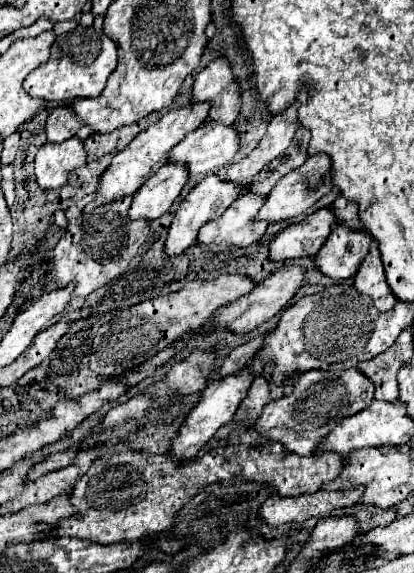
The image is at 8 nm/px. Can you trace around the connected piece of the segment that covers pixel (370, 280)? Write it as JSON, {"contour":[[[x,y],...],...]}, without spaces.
{"contour":[[[375,244],[371,246],[363,264],[359,266],[359,272],[355,276],[355,288],[361,294],[371,296],[375,308],[381,312],[385,312],[397,304],[397,296],[391,292],[391,288],[385,280],[381,254],[379,254],[379,248]]]}

